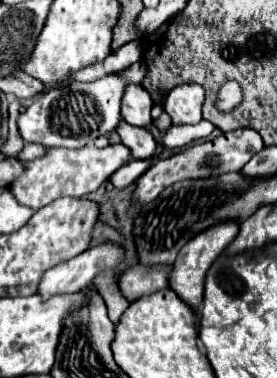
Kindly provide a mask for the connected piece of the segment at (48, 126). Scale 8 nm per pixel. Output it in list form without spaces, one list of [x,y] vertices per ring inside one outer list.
[[[139,60],[119,74],[103,76],[95,82],[63,82],[59,88],[53,88],[41,94],[23,114],[17,118],[19,134],[25,144],[37,142],[45,148],[81,148],[93,142],[97,136],[115,130],[119,124],[119,110],[123,100],[123,90],[131,82],[141,82],[147,74],[147,62]]]

